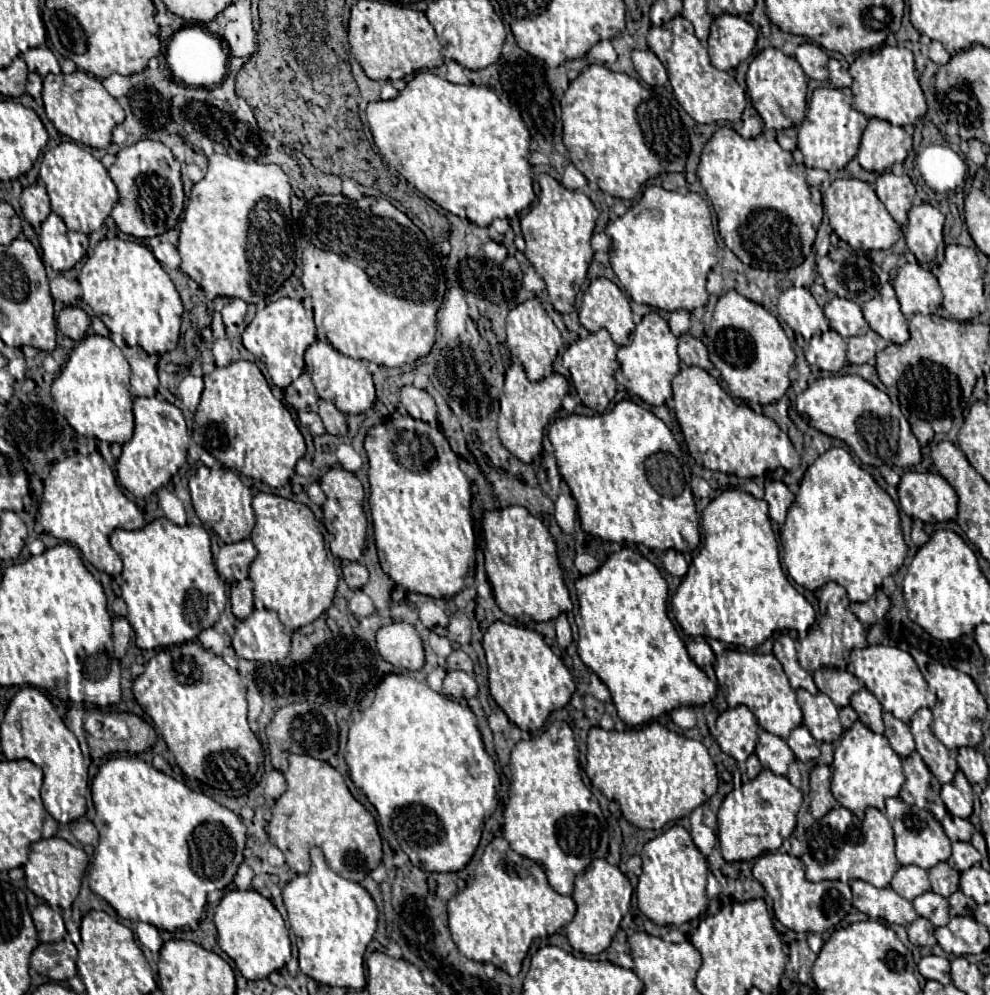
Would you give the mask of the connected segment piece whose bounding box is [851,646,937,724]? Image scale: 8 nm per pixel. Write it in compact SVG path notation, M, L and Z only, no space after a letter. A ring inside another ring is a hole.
M867 646L861 650L851 650L853 674L865 684L865 688L875 694L885 712L891 712L901 722L909 724L919 708L933 708L937 698L929 692L929 686L919 672L913 656L895 646Z

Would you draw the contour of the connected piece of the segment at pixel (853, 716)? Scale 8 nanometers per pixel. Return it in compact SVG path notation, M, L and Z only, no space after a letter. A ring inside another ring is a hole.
M845 706L845 708L839 708L839 718L841 718L843 728L847 730L847 728L853 726L853 722L857 720L857 712L855 712L851 706Z

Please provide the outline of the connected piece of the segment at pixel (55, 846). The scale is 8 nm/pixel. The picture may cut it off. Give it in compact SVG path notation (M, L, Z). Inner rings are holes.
M47 838L47 840L39 840L35 844L31 844L29 848L29 860L23 866L25 870L25 880L27 880L27 888L43 898L53 910L69 910L73 900L79 894L79 886L81 886L81 878L87 870L89 858L81 848L71 846L67 840L63 838Z

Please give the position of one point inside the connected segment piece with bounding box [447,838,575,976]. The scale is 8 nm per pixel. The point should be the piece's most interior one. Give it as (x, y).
(509, 905)

